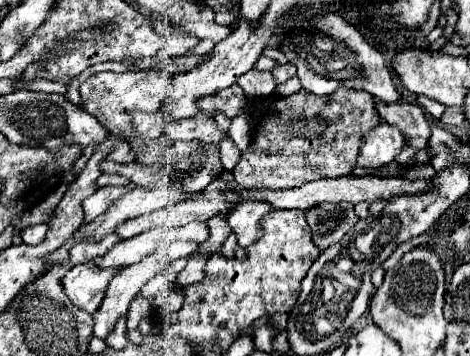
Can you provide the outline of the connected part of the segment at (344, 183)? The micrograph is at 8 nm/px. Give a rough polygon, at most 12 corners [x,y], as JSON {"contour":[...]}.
{"contour":[[353,175],[290,190],[250,190],[278,210],[320,202],[374,202],[420,192],[426,180]]}

